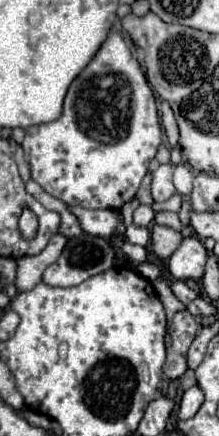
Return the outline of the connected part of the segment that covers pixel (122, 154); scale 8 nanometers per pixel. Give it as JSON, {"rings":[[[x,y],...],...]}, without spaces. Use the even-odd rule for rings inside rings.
{"rings":[[[109,33],[97,55],[77,75],[77,79],[73,79],[63,101],[61,117],[51,123],[27,127],[21,143],[25,161],[31,169],[31,179],[37,181],[49,195],[65,201],[69,207],[85,209],[121,209],[123,203],[133,199],[159,145],[161,127],[153,91],[135,53],[119,33]]]}

